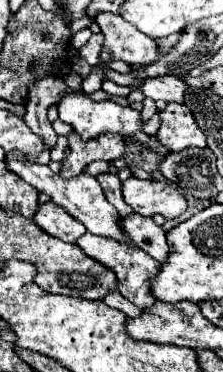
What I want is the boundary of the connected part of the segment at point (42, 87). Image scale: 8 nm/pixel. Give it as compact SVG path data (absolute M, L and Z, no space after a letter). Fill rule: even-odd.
M43 77L29 85L29 99L25 103L27 113L23 115L23 121L29 125L29 129L39 135L49 151L43 151L37 156L26 155L26 158L41 164L48 165L50 151L57 145L57 133L51 127L51 121L47 119L49 105L57 103L59 95L65 91L65 81L61 77Z

